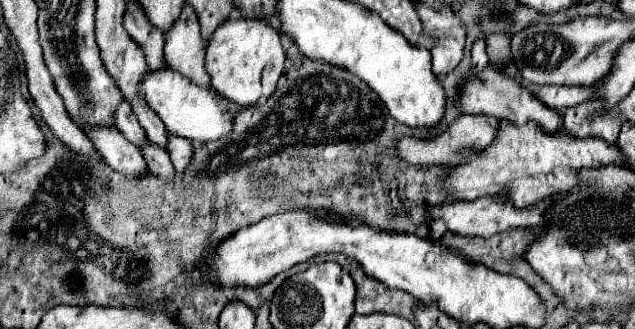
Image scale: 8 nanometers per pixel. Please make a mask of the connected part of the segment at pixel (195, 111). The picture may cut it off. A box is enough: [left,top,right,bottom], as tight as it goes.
[139,69,233,141]

